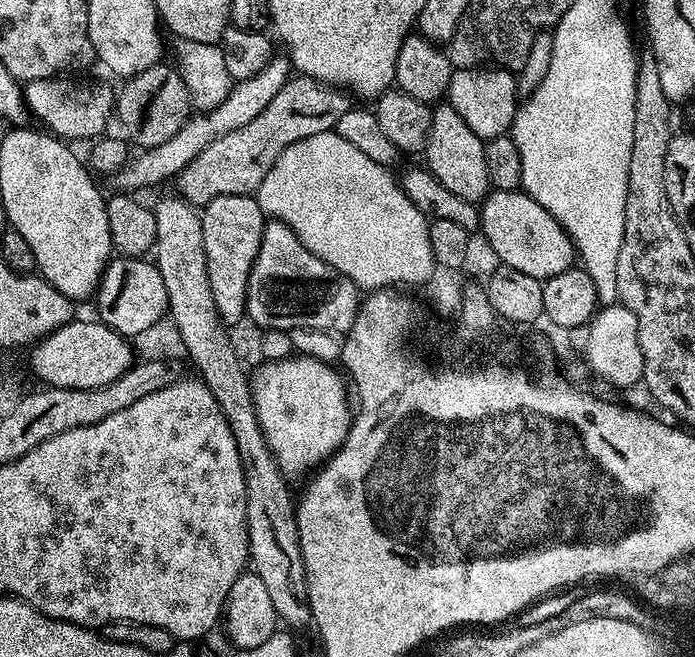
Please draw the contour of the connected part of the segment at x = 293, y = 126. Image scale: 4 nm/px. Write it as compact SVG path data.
M293 75L286 86L278 90L270 106L266 106L266 110L254 118L254 122L246 122L246 126L238 130L222 134L222 138L210 142L210 146L206 146L206 150L202 150L202 154L190 162L190 166L180 171L179 195L189 204L197 206L206 205L226 194L253 195L258 186L262 186L262 178L270 174L270 166L278 162L287 148L294 146L294 142L302 142L302 138L333 131L349 107L350 96L347 91L325 84L323 80L315 80L313 76Z

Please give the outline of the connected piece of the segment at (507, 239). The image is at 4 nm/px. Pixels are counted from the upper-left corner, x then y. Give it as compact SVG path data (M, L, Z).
M517 190L515 192L489 191L479 205L480 232L486 243L492 247L492 252L497 256L499 263L505 268L522 270L522 274L530 274L530 278L538 281L546 281L562 274L567 268L577 263L576 247L572 245L572 239L566 234L566 230L543 206L538 206L534 198L530 198L527 192Z

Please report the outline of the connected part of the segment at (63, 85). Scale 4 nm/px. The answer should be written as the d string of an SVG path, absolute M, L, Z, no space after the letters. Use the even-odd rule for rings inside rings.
M51 76L41 80L29 80L23 85L24 103L27 111L41 120L51 135L65 142L85 140L91 142L107 133L108 119L113 119L117 93L108 84L87 84L80 78Z

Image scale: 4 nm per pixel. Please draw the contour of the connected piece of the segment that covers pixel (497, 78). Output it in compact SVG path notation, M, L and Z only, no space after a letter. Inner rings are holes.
M459 68L453 71L447 101L462 115L474 134L487 142L505 135L512 127L518 107L518 78L504 69Z

